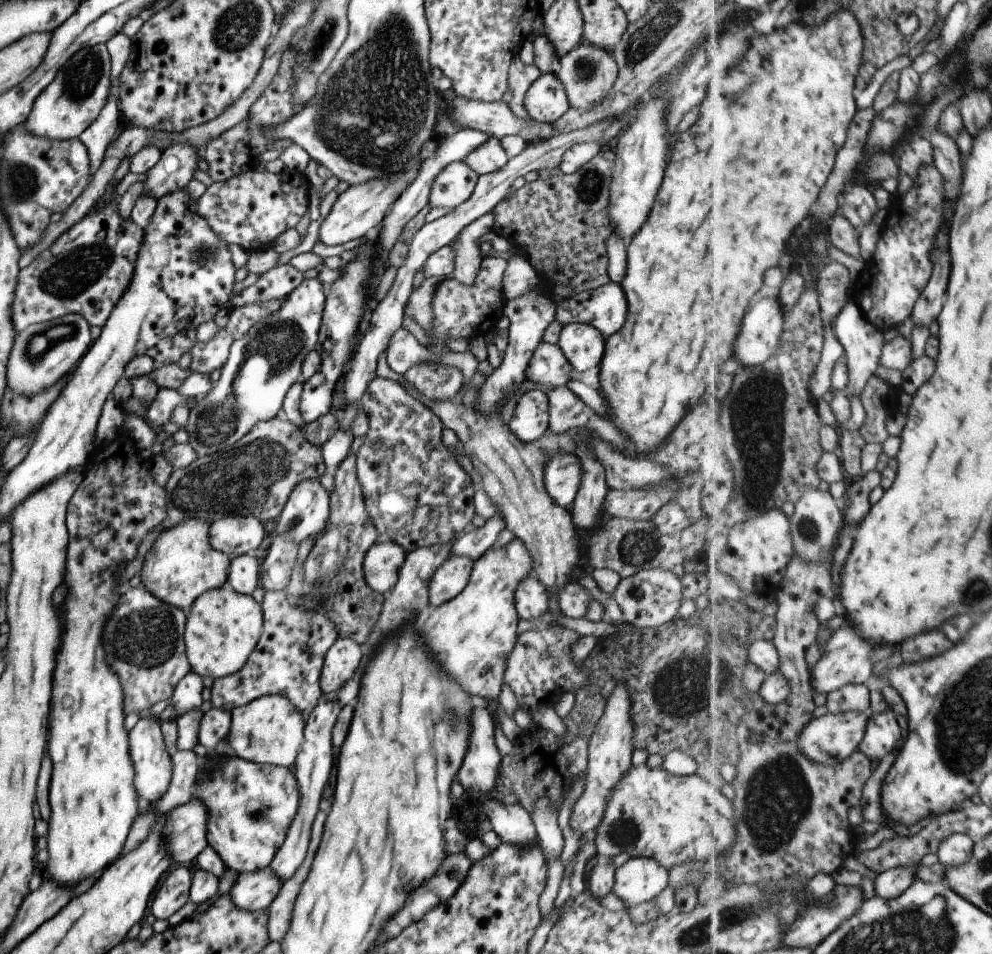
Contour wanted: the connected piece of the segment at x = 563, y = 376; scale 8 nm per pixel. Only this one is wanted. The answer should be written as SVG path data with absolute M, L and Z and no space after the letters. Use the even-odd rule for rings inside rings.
M541 341L532 354L525 376L535 386L568 386L572 368L558 345Z

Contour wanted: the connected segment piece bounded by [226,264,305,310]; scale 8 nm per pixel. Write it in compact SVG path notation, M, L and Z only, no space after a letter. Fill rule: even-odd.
M290 264L273 267L260 275L256 284L245 288L229 301L227 308L244 307L251 303L264 303L280 298L287 298L305 280L304 273Z

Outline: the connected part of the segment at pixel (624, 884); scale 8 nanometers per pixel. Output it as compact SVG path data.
M631 858L626 864L615 870L616 882L613 885L612 891L616 893L618 899L624 902L624 905L630 909L651 901L656 896L663 894L664 889L668 886L669 876L669 869L664 868L653 858Z

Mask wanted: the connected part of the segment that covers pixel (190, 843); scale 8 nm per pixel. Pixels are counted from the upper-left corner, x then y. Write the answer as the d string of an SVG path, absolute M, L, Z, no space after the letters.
M196 797L187 804L175 807L166 816L165 836L173 862L194 866L200 852L208 845L208 808Z

